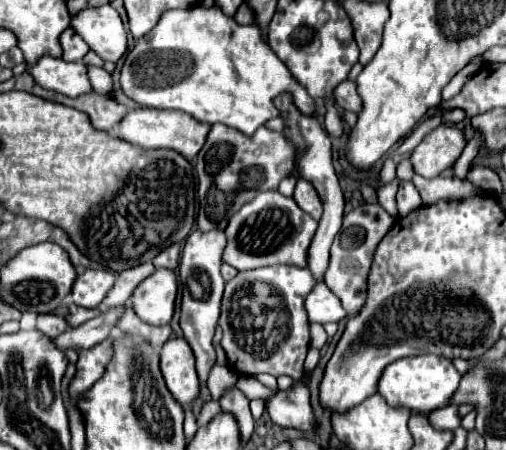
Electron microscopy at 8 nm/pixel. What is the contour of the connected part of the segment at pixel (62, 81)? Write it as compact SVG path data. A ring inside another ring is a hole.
M41 57L33 69L29 69L35 83L45 89L63 93L67 97L81 97L91 93L93 87L89 83L87 65L77 61L63 61L55 57Z

